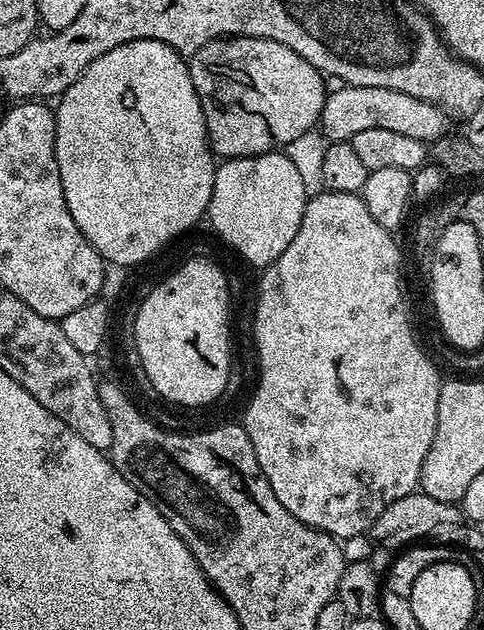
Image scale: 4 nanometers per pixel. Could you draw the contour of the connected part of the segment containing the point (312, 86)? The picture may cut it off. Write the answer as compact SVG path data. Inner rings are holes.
M232 36L222 40L214 40L205 46L201 46L201 50L197 50L191 55L189 67L193 86L197 90L197 98L203 107L203 117L207 127L207 143L211 145L212 153L219 158L265 155L268 152L286 149L289 142L296 141L297 138L301 138L301 134L312 131L318 125L319 115L327 101L329 88L328 85L323 85L324 73L318 72L312 64L305 62L305 58L301 58L301 54L297 54L297 50L289 50L289 46L281 46L281 42L273 42L269 38Z

